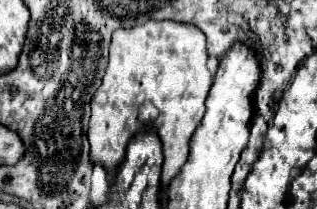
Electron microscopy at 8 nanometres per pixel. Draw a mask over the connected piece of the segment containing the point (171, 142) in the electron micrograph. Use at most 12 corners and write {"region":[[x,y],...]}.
{"region":[[147,20],[111,36],[91,98],[91,160],[109,176],[151,100],[163,188],[211,88],[205,34]]}

